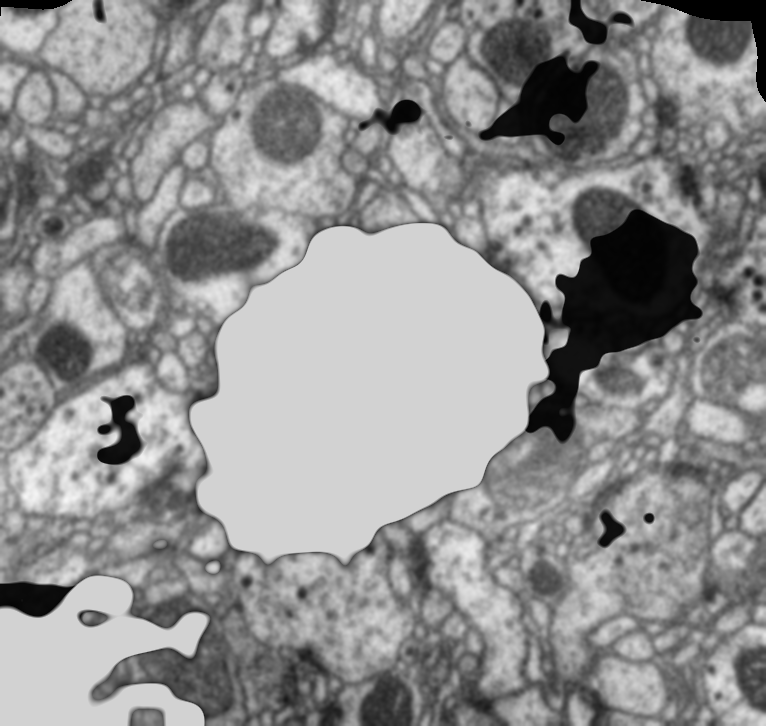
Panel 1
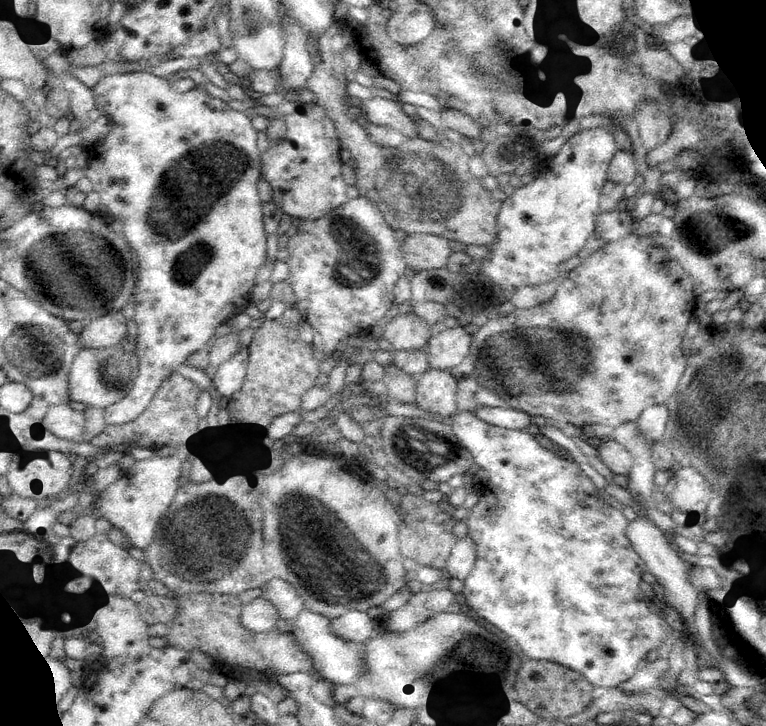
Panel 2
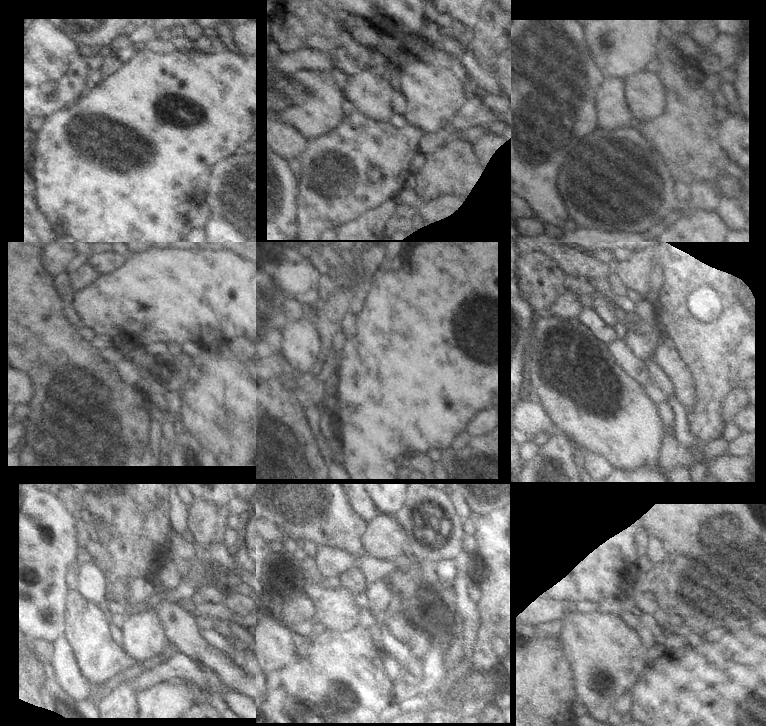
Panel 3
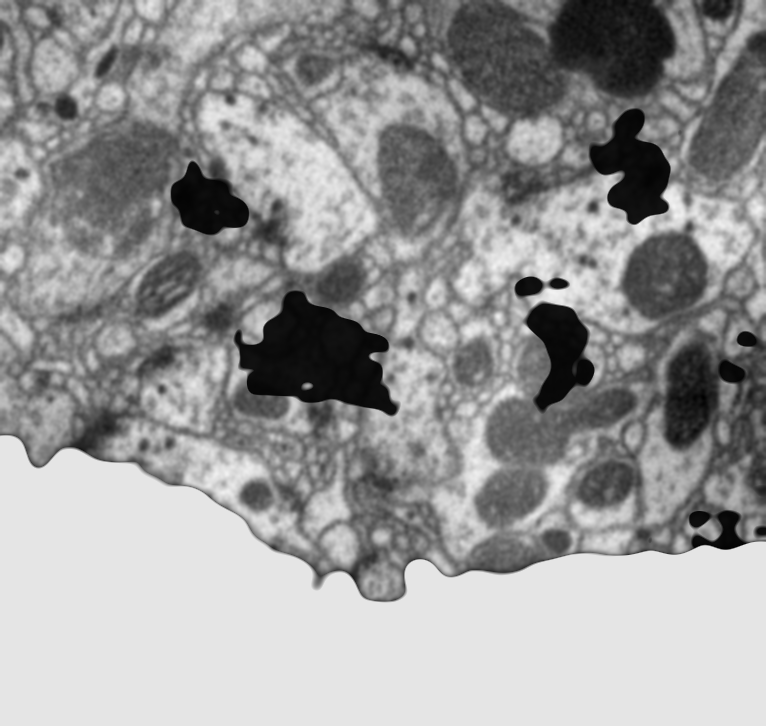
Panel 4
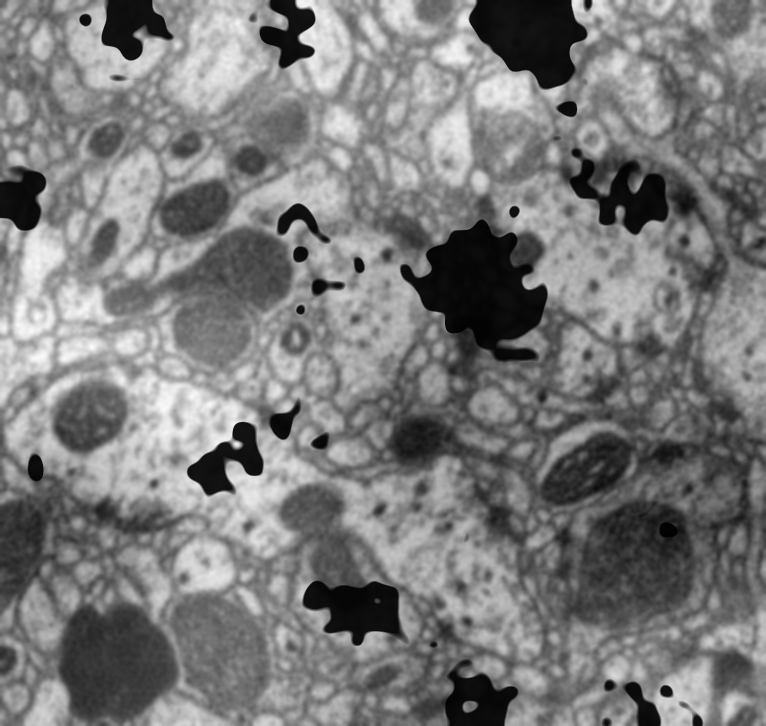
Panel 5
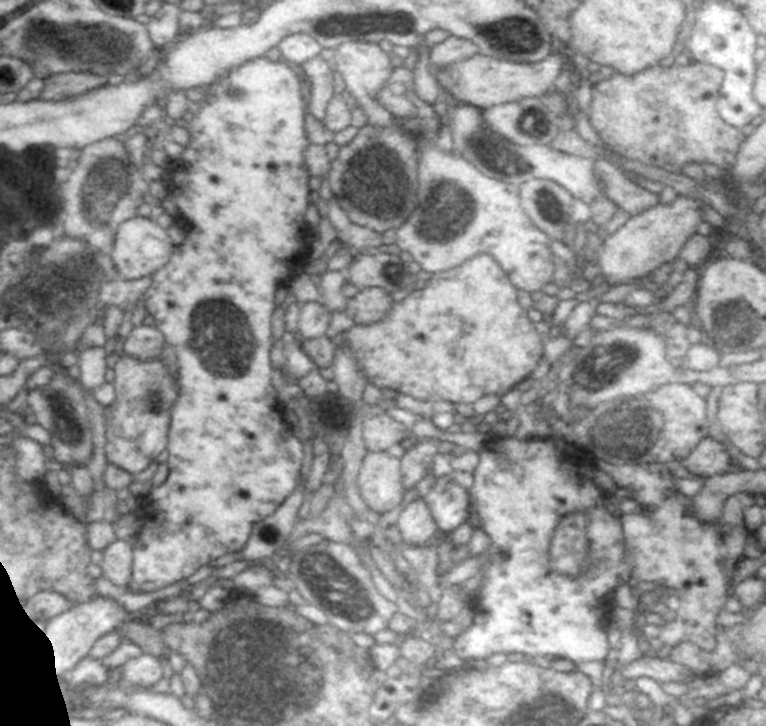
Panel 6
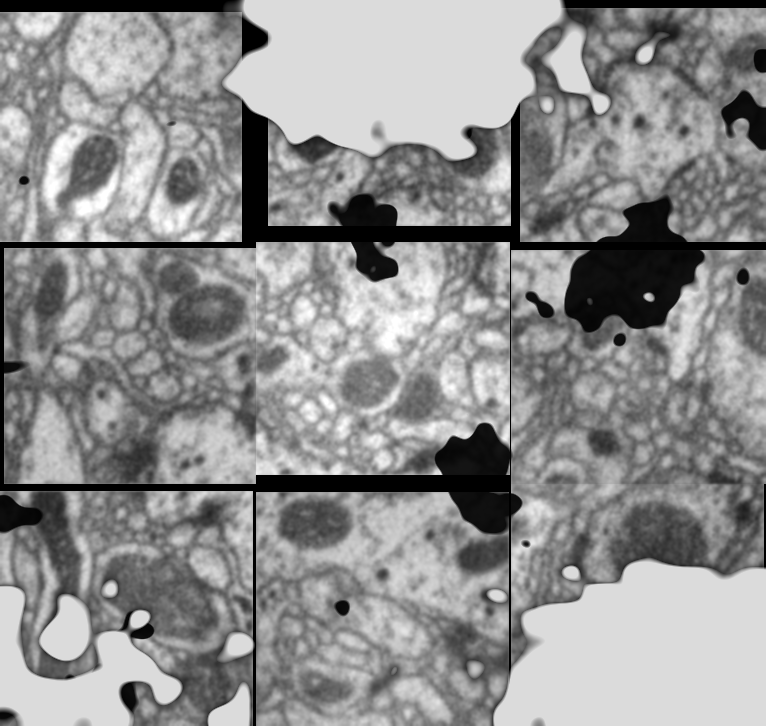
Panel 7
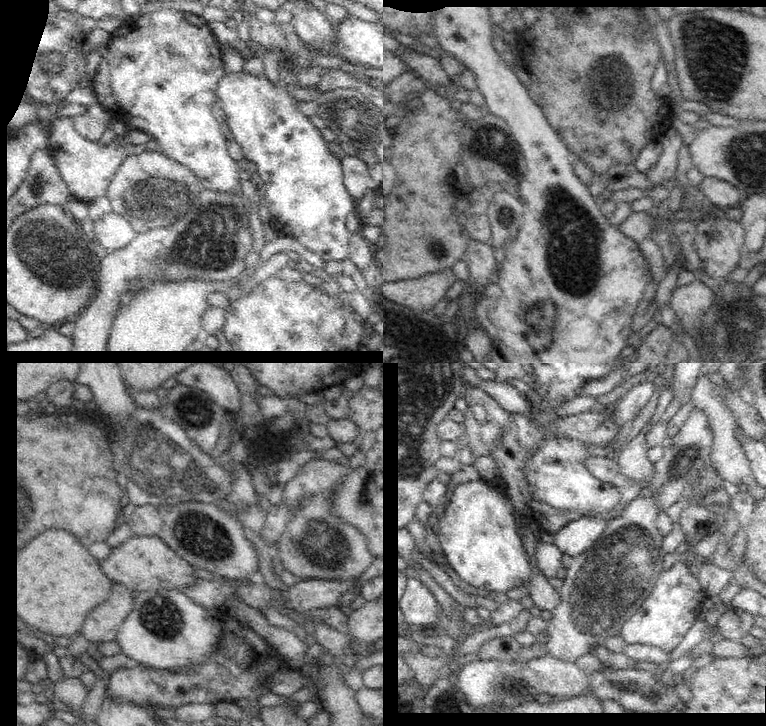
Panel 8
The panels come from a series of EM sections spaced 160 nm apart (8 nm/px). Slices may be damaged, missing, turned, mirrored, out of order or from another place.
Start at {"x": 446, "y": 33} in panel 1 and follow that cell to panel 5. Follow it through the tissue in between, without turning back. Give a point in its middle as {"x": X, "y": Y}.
{"x": 459, "y": 50}

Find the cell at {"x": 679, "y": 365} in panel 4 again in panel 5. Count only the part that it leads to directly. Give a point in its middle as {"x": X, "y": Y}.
{"x": 118, "y": 226}

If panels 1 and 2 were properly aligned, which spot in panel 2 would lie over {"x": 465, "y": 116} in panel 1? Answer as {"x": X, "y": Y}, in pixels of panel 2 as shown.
{"x": 123, "y": 377}

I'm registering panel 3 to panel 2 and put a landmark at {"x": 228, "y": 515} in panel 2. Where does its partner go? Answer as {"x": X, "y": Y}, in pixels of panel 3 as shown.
{"x": 580, "y": 176}

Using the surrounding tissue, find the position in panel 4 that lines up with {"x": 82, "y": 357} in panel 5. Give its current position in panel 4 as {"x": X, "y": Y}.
{"x": 682, "y": 329}

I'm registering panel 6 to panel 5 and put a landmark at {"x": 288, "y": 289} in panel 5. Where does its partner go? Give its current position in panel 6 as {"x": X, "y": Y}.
{"x": 429, "y": 252}

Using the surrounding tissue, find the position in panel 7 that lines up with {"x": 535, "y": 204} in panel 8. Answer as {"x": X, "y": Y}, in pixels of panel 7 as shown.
{"x": 557, "y": 491}

